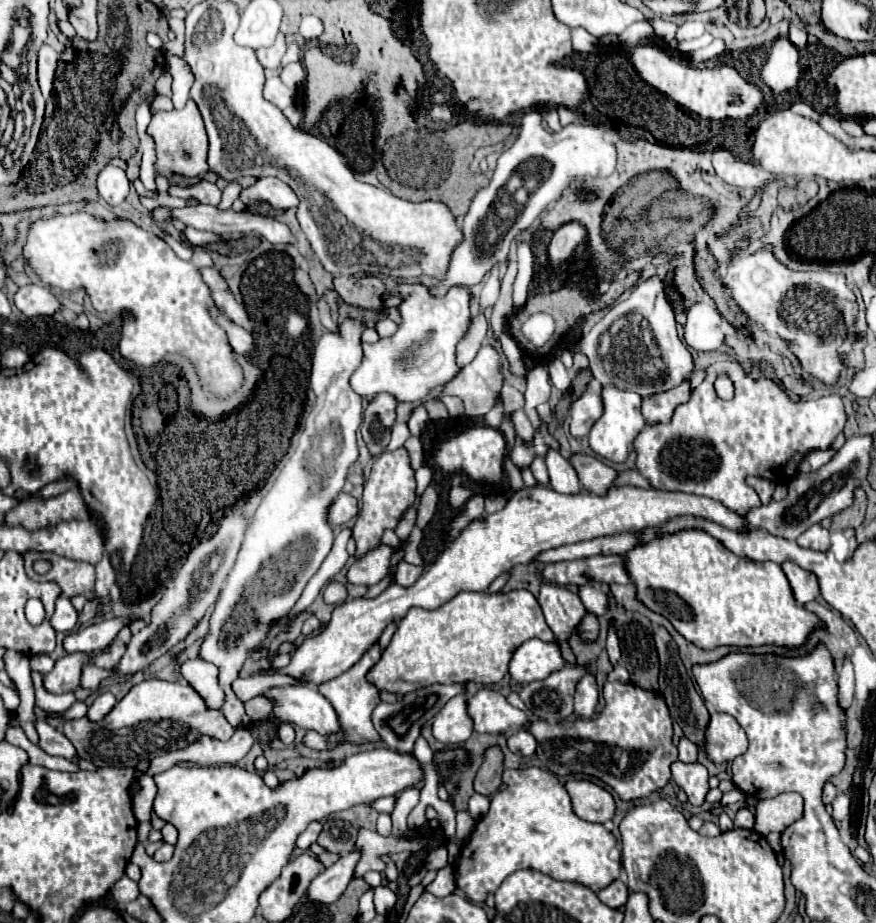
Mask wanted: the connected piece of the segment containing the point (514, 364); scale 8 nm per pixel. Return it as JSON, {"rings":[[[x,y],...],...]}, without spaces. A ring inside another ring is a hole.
{"rings":[[[504,325],[504,329],[502,329],[502,335],[500,335],[500,343],[502,343],[502,351],[504,351],[504,357],[506,357],[506,359],[508,359],[508,363],[510,363],[510,371],[512,371],[512,373],[516,373],[516,375],[522,375],[522,373],[524,373],[522,351],[520,351],[518,343],[512,339],[508,325]]]}

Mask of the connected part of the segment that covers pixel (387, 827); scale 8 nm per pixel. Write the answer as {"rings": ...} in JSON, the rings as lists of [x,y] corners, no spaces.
{"rings":[[[380,813],[376,823],[376,830],[382,836],[389,836],[392,834],[392,822],[390,814]]]}

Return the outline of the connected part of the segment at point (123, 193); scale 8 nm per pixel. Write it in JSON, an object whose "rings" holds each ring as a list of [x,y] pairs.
{"rings":[[[106,165],[100,171],[100,175],[98,175],[98,193],[110,207],[120,205],[128,197],[128,189],[130,189],[130,181],[128,181],[124,169]]]}

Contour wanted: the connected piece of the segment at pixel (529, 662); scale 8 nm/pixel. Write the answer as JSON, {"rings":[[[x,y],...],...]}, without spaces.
{"rings":[[[530,639],[516,649],[510,661],[510,675],[518,683],[530,683],[536,679],[546,679],[550,673],[566,665],[568,663],[562,657],[562,647],[558,641],[544,643],[540,639]]]}

